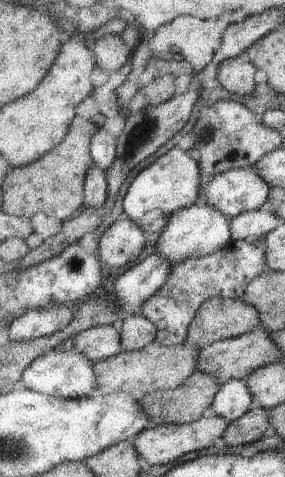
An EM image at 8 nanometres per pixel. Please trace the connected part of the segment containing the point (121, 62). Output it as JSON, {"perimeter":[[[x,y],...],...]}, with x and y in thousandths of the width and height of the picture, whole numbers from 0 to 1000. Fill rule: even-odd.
{"perimeter":[[[372,73],[351,80],[323,103],[337,145],[379,155],[421,149],[463,119],[463,107],[421,73]]]}

